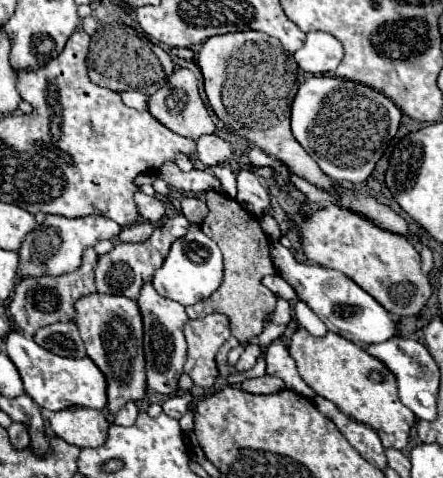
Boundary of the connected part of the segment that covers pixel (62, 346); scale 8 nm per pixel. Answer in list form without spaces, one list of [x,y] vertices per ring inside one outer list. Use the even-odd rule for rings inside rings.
[[[55,322],[43,326],[33,336],[41,348],[51,350],[53,354],[67,356],[67,358],[81,358],[85,356],[85,346],[79,336],[75,322]]]

